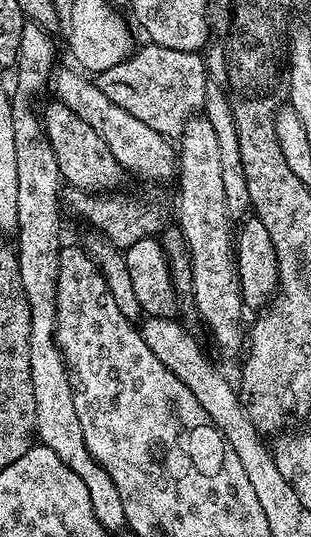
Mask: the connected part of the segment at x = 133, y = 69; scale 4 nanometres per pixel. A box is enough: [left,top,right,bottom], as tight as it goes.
[99,42,210,138]

